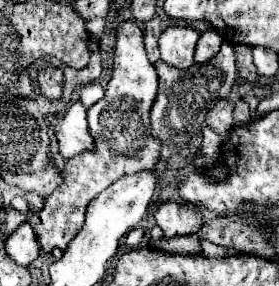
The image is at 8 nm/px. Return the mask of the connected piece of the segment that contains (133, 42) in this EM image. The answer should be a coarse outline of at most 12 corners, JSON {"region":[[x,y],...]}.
{"region":[[136,21],[116,29],[112,79],[88,109],[96,151],[26,217],[40,247],[66,251],[88,201],[156,169],[158,77]]}

